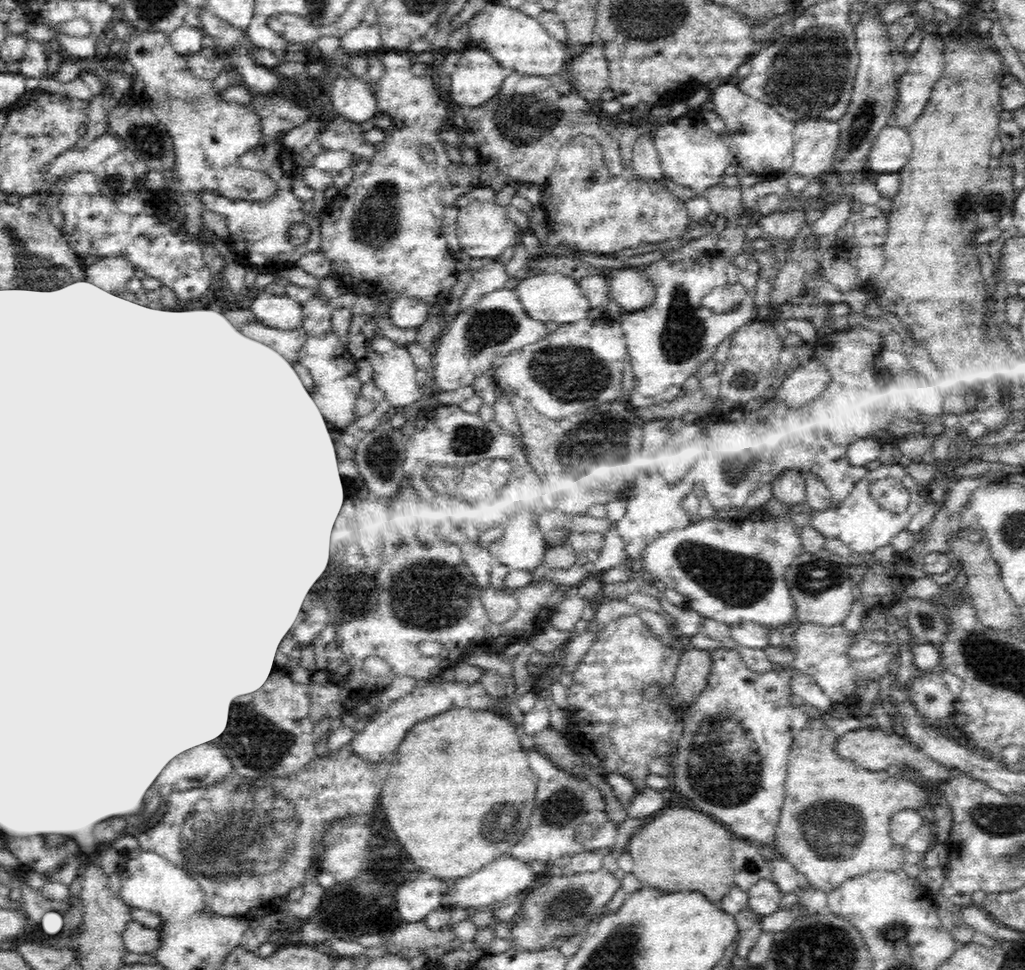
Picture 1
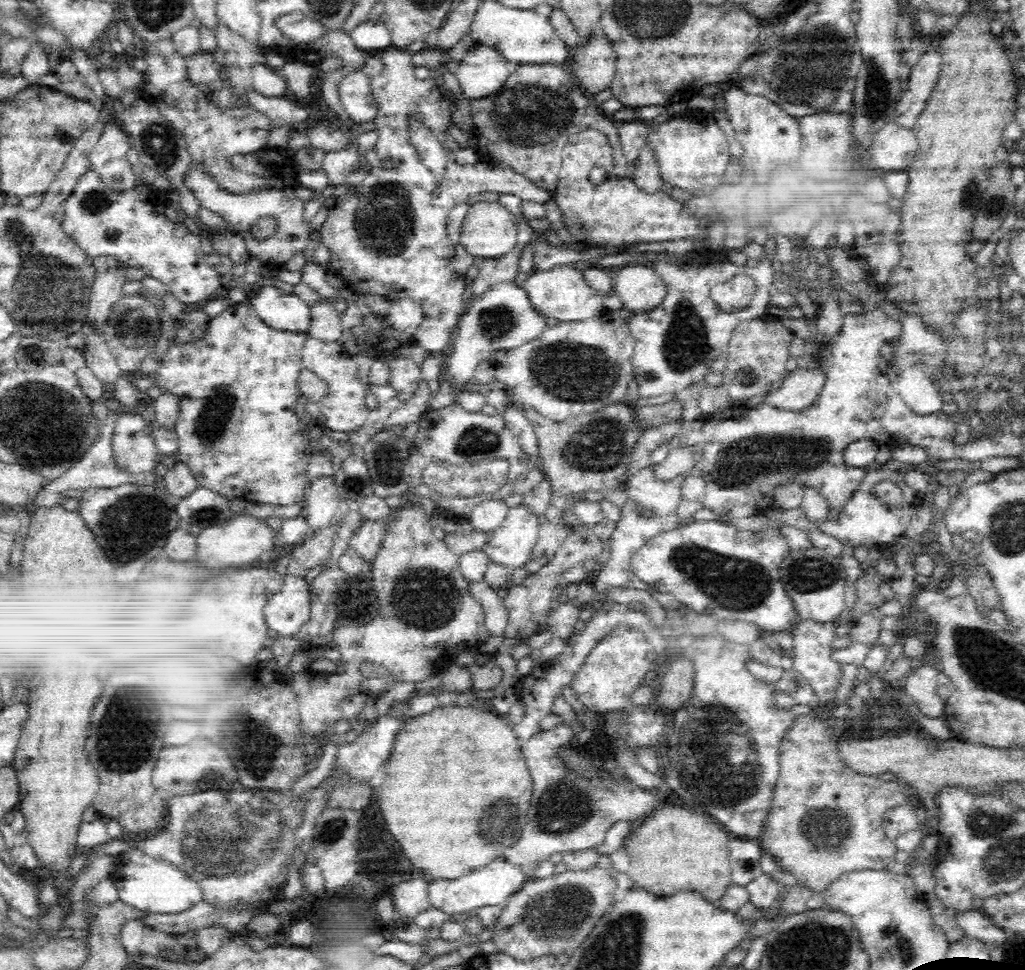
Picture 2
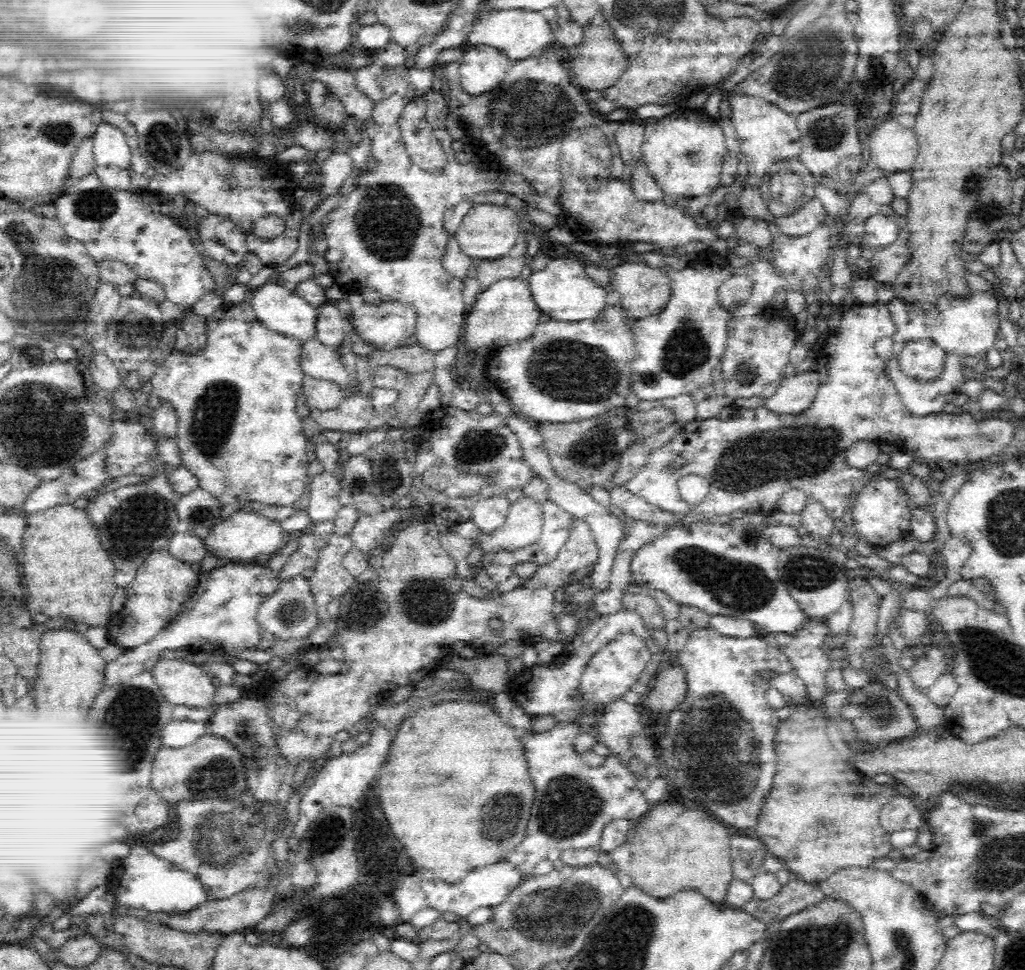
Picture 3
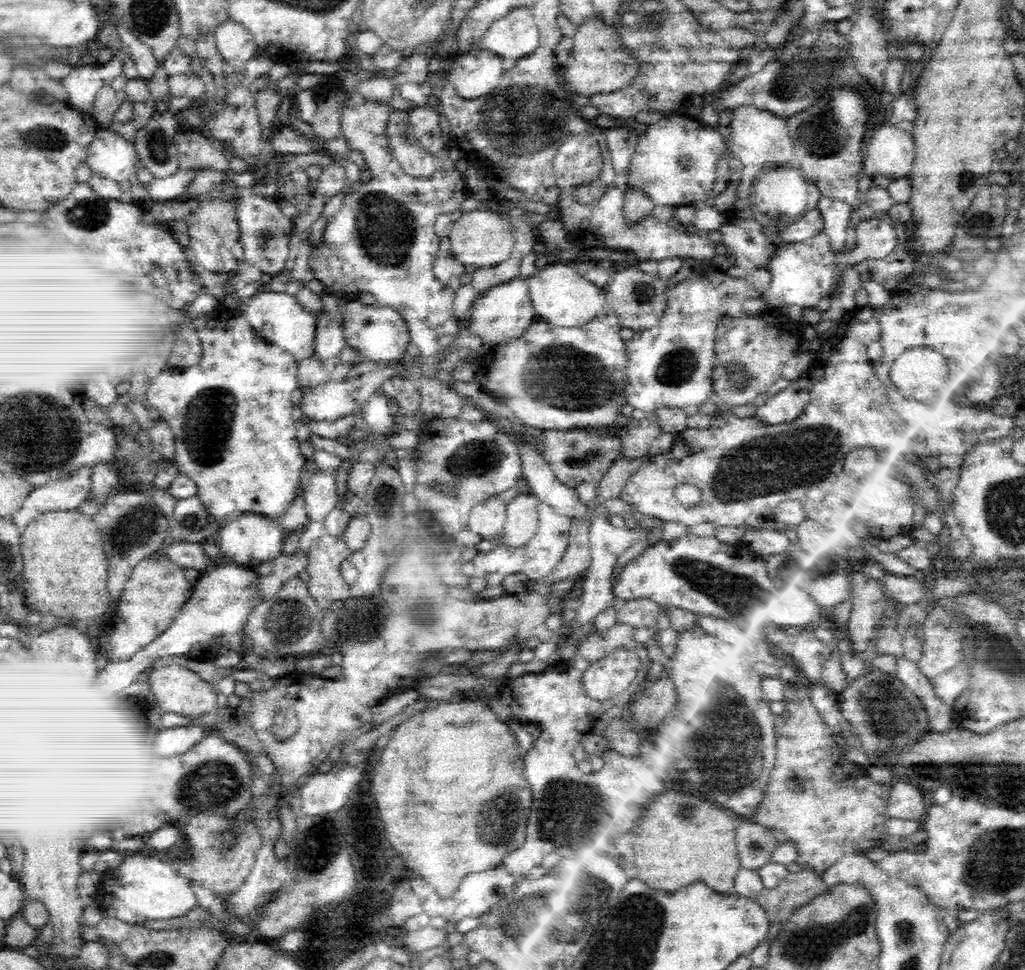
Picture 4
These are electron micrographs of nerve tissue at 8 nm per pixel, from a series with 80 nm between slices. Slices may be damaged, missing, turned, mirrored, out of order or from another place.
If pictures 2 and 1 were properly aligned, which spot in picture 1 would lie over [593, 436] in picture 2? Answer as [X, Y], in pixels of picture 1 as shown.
[588, 438]

